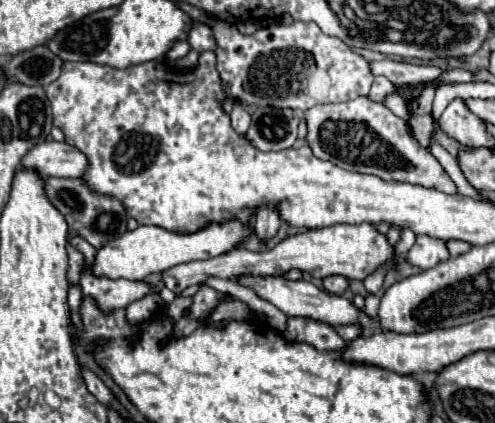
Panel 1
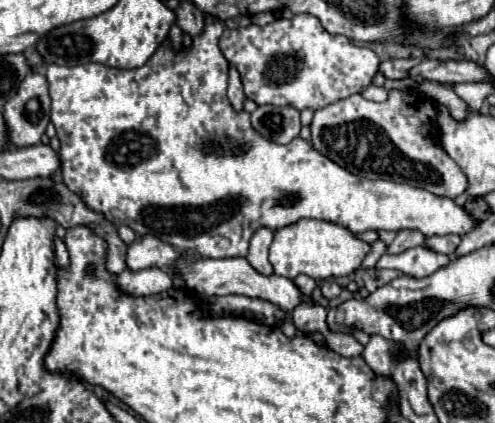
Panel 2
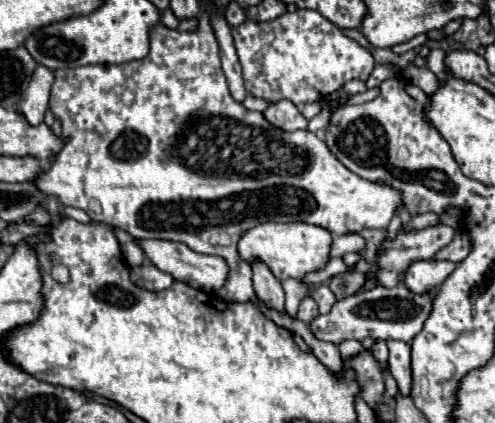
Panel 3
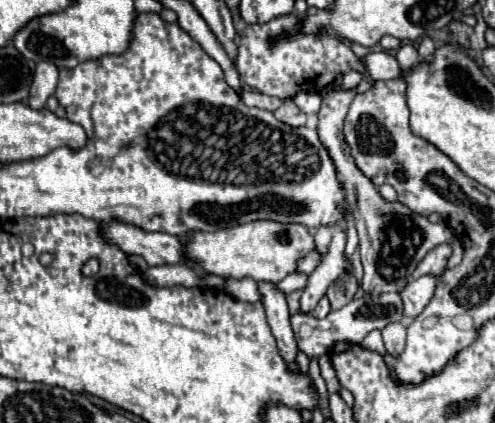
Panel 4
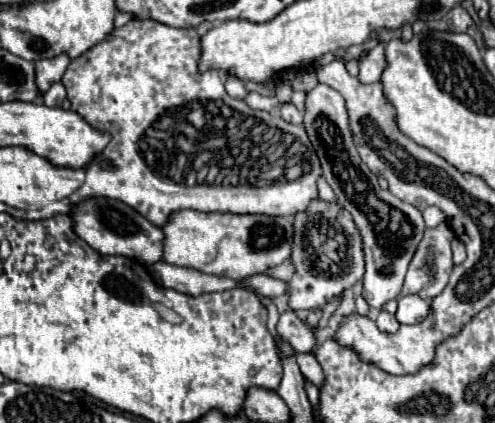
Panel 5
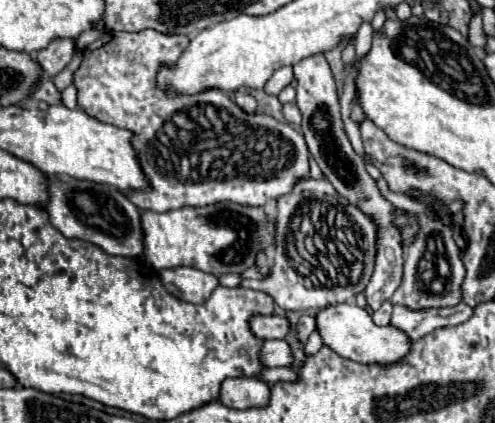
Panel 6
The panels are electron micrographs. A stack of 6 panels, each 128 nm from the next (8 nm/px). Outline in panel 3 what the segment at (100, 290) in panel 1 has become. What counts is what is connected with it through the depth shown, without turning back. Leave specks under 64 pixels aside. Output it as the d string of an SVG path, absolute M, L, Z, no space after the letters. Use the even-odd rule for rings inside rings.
M134 266L130 268L130 280L140 286L140 288L146 288L146 290L164 290L164 288L170 288L174 278L162 270L158 270L156 266Z

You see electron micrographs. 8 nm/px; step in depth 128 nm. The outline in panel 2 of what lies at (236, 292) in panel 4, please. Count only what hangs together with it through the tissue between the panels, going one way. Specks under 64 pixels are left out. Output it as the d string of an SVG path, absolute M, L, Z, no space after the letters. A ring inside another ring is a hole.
M208 16L206 18L206 28L200 36L192 38L192 48L184 48L180 52L170 50L168 40L150 56L150 60L134 70L120 70L120 68L108 68L104 64L80 64L80 66L58 66L58 64L50 64L46 70L46 80L50 86L50 98L52 98L52 118L54 118L54 126L58 132L58 140L60 140L60 158L62 158L62 180L66 182L66 186L70 190L74 190L88 208L96 210L96 212L104 212L108 220L116 222L116 224L126 224L130 226L138 236L144 234L152 234L176 248L188 248L188 250L196 250L202 256L210 256L210 258L234 258L234 256L246 256L248 252L248 242L252 238L252 234L262 228L284 228L288 224L296 224L296 220L302 218L314 218L314 220L328 220L328 222L336 222L342 224L346 228L350 228L356 234L362 234L366 230L420 230L426 238L432 236L444 236L444 234L458 234L464 236L468 232L472 232L472 228L476 228L478 218L468 212L464 206L456 204L452 198L448 196L436 196L424 188L416 188L410 184L398 184L398 182L386 182L386 180L368 180L368 178L360 178L350 174L348 170L340 168L336 162L328 160L326 156L322 156L320 152L314 150L314 146L302 138L294 138L290 144L274 144L270 140L264 140L252 126L250 126L250 116L248 112L234 112L232 106L228 104L226 98L226 88L228 88L228 62L224 60L220 48L218 48L218 38L224 30L224 22L218 18Z

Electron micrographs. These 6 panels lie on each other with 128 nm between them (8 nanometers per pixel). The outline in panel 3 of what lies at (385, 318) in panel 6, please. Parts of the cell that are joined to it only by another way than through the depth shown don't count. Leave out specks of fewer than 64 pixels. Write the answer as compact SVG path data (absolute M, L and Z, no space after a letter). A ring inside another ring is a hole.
M386 340L388 350L390 350L390 372L398 382L400 394L402 396L410 396L412 392L412 362L410 362L410 344L402 342L402 340Z

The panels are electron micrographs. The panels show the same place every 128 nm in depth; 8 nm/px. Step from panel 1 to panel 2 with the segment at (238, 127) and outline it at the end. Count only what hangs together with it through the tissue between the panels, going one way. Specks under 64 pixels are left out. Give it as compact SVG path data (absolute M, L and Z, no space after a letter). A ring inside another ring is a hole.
M230 68L228 100L230 100L230 104L232 104L232 108L234 108L236 112L240 112L240 110L242 110L242 106L244 106L244 100L246 100L244 92L242 92L242 82L240 82L240 76L238 76L238 72L236 72L234 68Z

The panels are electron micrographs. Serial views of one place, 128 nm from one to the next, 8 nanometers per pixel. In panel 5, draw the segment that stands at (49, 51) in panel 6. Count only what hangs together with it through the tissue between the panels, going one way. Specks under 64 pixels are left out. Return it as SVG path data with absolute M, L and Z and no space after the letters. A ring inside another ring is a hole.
M58 56L58 58L48 58L48 60L36 62L36 86L40 92L38 96L44 96L52 84L60 82L68 62L70 62L68 56Z

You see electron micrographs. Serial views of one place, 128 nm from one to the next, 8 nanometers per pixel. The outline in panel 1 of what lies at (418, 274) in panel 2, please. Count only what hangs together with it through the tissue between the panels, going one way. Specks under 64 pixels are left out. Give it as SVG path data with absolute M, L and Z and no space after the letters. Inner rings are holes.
M416 236L414 246L408 250L408 262L418 268L434 268L436 264L450 258L444 240L436 240L430 236Z

